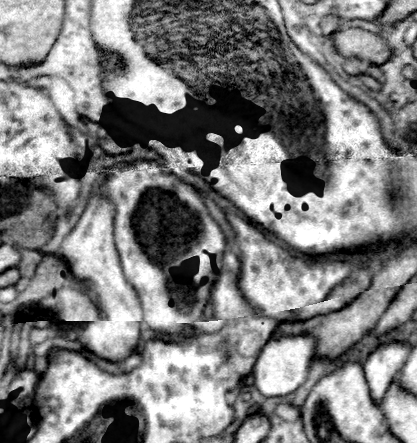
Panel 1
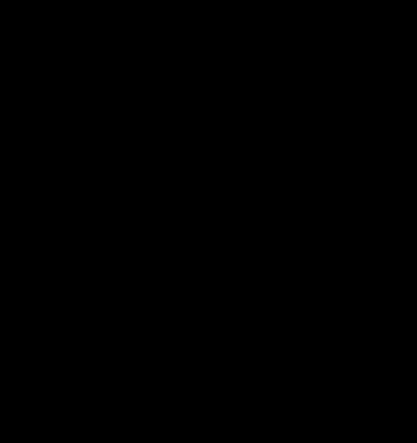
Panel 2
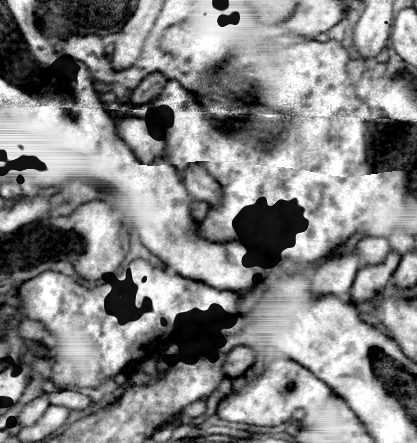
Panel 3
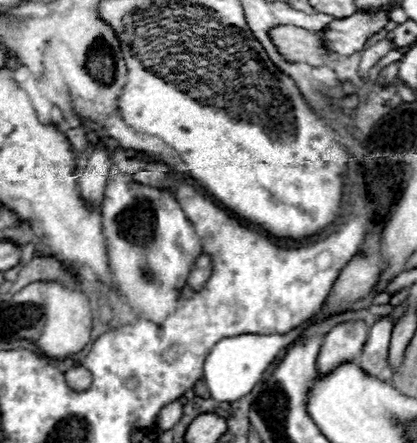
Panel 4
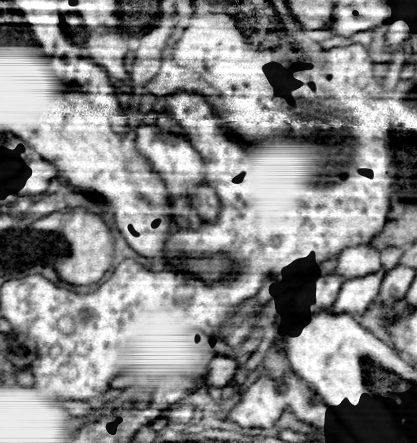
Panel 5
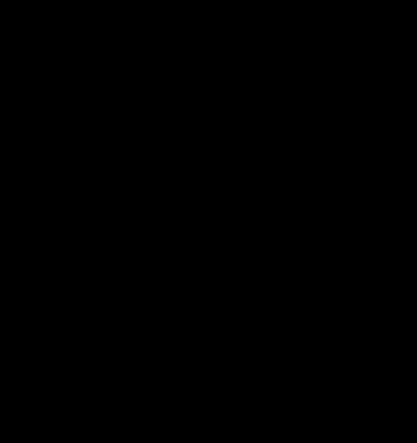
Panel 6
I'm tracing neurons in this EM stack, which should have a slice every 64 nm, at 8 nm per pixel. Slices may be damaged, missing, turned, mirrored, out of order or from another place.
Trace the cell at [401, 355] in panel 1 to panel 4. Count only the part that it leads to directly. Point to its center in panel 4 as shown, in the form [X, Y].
[345, 342]

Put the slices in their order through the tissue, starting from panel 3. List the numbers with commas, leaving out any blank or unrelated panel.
3, 5, 4, 1

